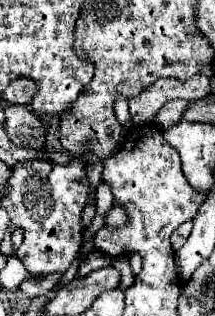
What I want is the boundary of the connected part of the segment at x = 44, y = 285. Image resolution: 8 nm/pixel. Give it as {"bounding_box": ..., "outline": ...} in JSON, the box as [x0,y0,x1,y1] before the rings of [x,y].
{"bounding_box":[20,273,62,297],"outline":[[[54,273],[47,275],[30,275],[28,279],[24,279],[20,283],[22,293],[26,293],[28,297],[38,297],[38,295],[46,295],[58,281],[60,281],[62,274]]]}

